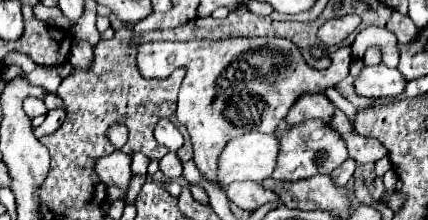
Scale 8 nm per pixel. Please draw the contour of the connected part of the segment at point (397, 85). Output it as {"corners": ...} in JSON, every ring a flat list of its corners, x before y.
{"corners":[[384,63,374,67,362,67,360,77,354,81,354,91,360,97,392,97,400,95,406,87,398,69,390,69]]}

